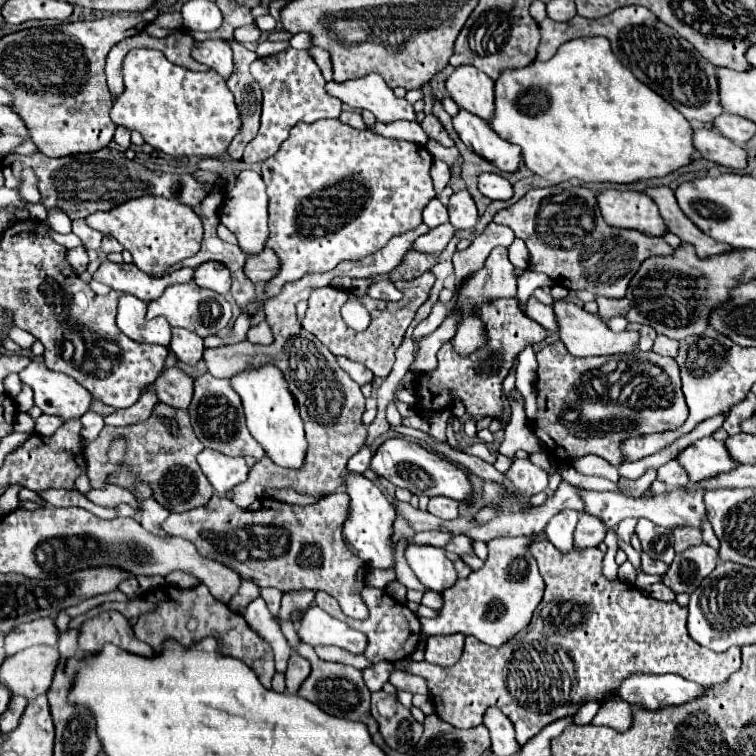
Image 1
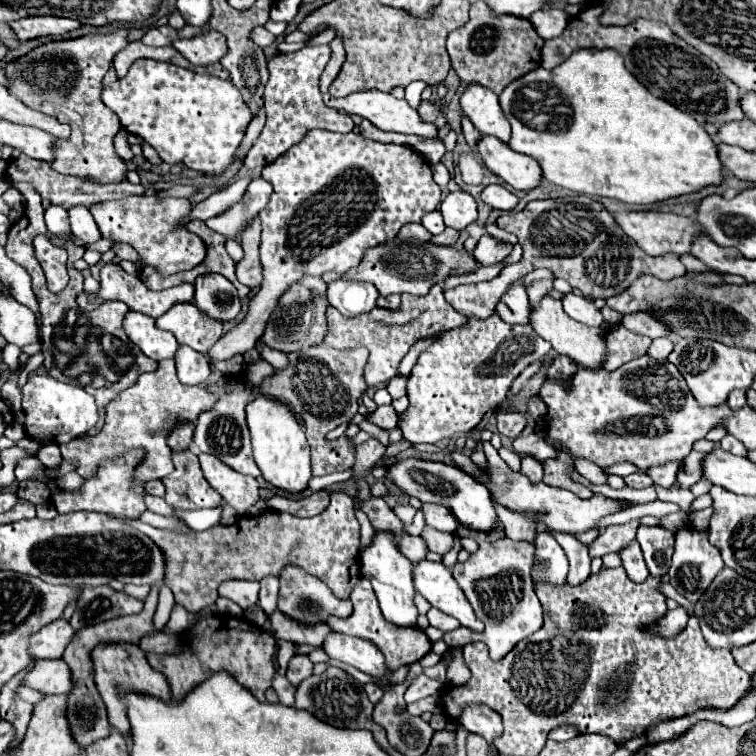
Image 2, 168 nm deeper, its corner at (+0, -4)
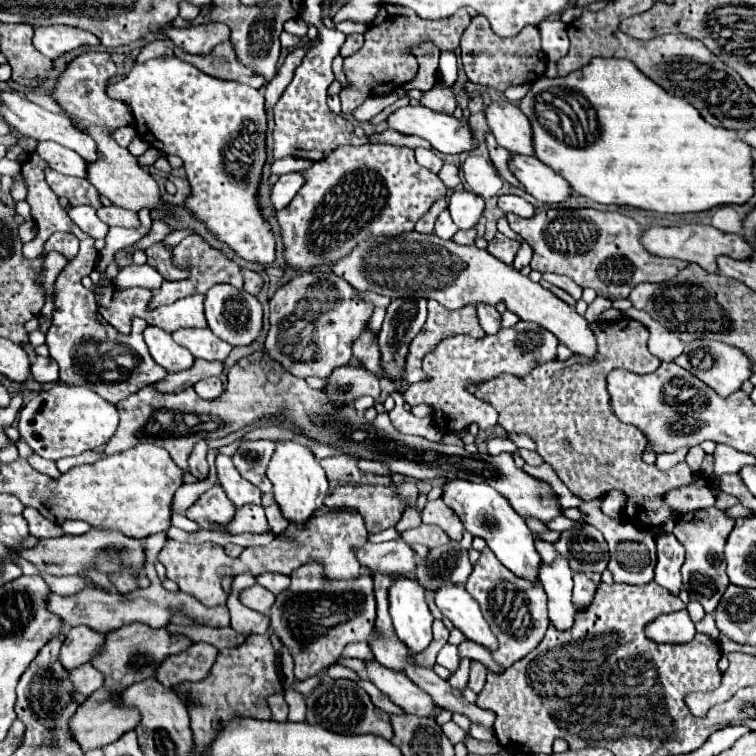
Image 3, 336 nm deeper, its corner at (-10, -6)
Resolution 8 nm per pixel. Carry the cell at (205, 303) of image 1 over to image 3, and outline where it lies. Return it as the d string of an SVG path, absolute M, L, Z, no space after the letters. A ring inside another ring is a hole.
M186 328L186 330L180 330L180 332L174 332L172 338L188 348L192 352L194 358L202 358L202 360L208 360L208 362L226 362L232 346L218 340L218 336L214 336L208 328Z

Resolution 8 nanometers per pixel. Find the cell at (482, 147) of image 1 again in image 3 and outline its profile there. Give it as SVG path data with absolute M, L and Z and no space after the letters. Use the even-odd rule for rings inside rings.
M512 156L510 170L526 192L544 204L560 204L572 196L570 184L534 156Z

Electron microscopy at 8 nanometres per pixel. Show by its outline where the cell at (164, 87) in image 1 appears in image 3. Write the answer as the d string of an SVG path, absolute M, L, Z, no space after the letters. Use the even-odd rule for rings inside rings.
M164 56L134 64L118 84L108 86L108 94L132 106L134 126L144 142L164 154L182 158L190 182L190 196L184 208L246 262L272 264L276 236L256 200L266 164L262 92L246 84L212 78L176 56Z

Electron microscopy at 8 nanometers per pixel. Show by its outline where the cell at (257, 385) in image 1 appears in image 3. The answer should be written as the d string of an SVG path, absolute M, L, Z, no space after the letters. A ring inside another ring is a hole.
M284 442L276 444L276 452L270 460L268 468L268 480L272 482L274 500L280 506L282 516L294 524L296 528L304 528L308 518L322 506L322 500L328 492L328 480L320 466L320 462L314 458L308 446L296 444L296 442Z

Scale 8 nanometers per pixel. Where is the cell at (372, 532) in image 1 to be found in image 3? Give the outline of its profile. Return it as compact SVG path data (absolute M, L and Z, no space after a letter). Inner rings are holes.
M396 576L390 588L390 616L396 636L412 654L422 654L432 642L432 614L428 610L424 590L414 578Z

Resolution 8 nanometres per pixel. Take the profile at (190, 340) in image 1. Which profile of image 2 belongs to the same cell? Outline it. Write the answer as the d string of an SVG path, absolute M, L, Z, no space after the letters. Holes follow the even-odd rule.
M180 346L176 350L174 360L178 368L178 378L182 384L200 386L210 376L210 364L202 352L196 352L188 346Z

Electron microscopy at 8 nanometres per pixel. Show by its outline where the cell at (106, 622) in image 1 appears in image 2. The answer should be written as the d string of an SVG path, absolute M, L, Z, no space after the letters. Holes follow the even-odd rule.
M100 642L92 650L92 664L94 664L94 682L96 682L96 688L98 688L102 700L104 700L104 704L108 708L108 720L124 736L128 736L128 718L126 718L124 704L116 696L116 688L132 688L132 690L138 690L138 692L160 696L164 700L170 698L170 690L168 690L168 682L166 682L164 674L154 670L148 664L146 654L138 646L134 646L134 644L126 644L126 642Z

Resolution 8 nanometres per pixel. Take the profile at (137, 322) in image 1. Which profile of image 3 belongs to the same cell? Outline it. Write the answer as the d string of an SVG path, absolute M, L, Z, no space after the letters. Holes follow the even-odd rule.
M148 326L144 332L144 338L146 338L146 344L150 348L152 358L168 372L192 368L194 356L190 356L190 352L186 352L180 344L176 344L168 332L162 332L160 328Z

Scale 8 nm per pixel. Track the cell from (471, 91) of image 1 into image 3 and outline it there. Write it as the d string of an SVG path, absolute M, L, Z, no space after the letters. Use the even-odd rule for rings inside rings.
M504 100L504 106L494 102L484 110L484 114L492 134L496 136L498 144L502 144L502 148L510 150L512 154L534 156L530 120L516 104L508 100Z

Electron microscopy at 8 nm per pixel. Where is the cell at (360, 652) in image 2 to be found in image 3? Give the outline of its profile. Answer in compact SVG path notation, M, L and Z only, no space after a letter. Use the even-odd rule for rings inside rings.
M376 660L366 664L368 668L368 678L396 704L400 706L406 714L416 714L416 716L434 716L434 700L422 692L416 684L410 684L406 676L400 672L390 672L388 668L382 668Z

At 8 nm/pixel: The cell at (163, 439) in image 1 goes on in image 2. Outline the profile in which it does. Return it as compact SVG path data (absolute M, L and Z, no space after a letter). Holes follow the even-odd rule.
M192 450L172 452L172 460L176 470L162 484L166 486L166 502L174 510L198 510L222 504L220 494L202 476L198 456Z

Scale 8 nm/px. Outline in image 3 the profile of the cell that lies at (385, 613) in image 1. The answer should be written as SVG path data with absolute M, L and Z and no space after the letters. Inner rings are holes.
M446 643L446 646L440 650L438 654L438 664L448 668L450 672L456 672L458 666L460 666L460 654L458 654L458 646L452 646L452 644Z

